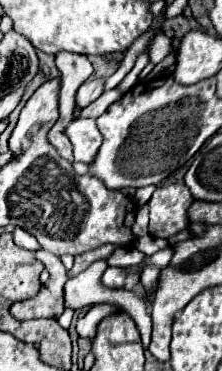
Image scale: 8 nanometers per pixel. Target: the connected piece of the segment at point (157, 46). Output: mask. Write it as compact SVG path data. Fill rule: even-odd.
M157 34L151 44L147 46L147 56L151 64L157 64L165 58L165 54L171 50L171 40L165 34Z

